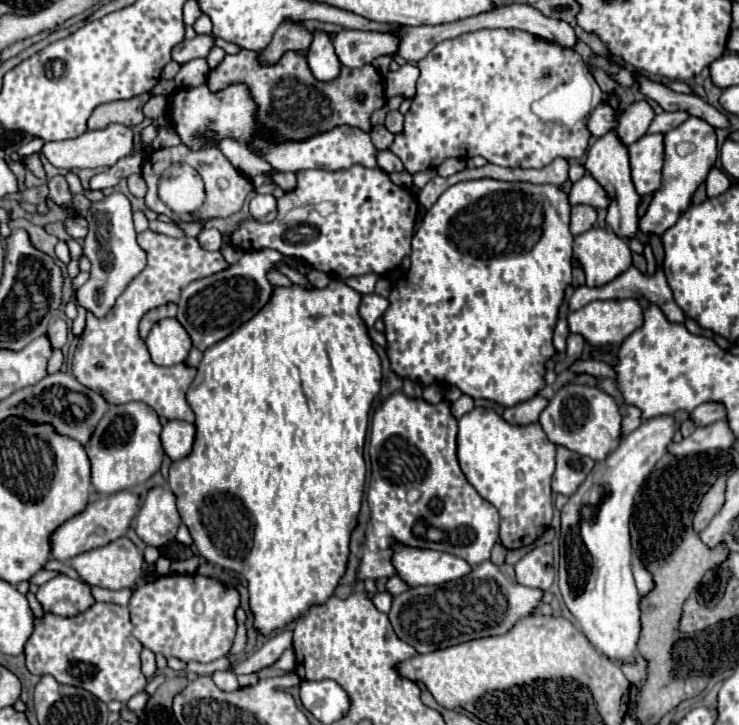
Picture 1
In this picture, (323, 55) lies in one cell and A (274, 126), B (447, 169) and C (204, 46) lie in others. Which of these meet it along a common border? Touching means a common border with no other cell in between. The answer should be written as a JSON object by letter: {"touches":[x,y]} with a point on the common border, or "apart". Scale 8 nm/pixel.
{"A":{"touches":[315,77]},"B":"apart","C":"apart"}

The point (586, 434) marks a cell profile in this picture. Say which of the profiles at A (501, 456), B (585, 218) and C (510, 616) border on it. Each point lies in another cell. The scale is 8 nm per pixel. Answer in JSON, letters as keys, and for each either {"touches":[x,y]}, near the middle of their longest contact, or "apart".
{"A":{"touches":[546,434]},"B":"apart","C":"apart"}

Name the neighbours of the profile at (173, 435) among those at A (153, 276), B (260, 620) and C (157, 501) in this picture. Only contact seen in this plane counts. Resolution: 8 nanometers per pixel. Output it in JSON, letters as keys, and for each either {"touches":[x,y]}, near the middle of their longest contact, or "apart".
{"A":{"touches":[181,420]},"B":{"touches":[192,444]},"C":"apart"}

